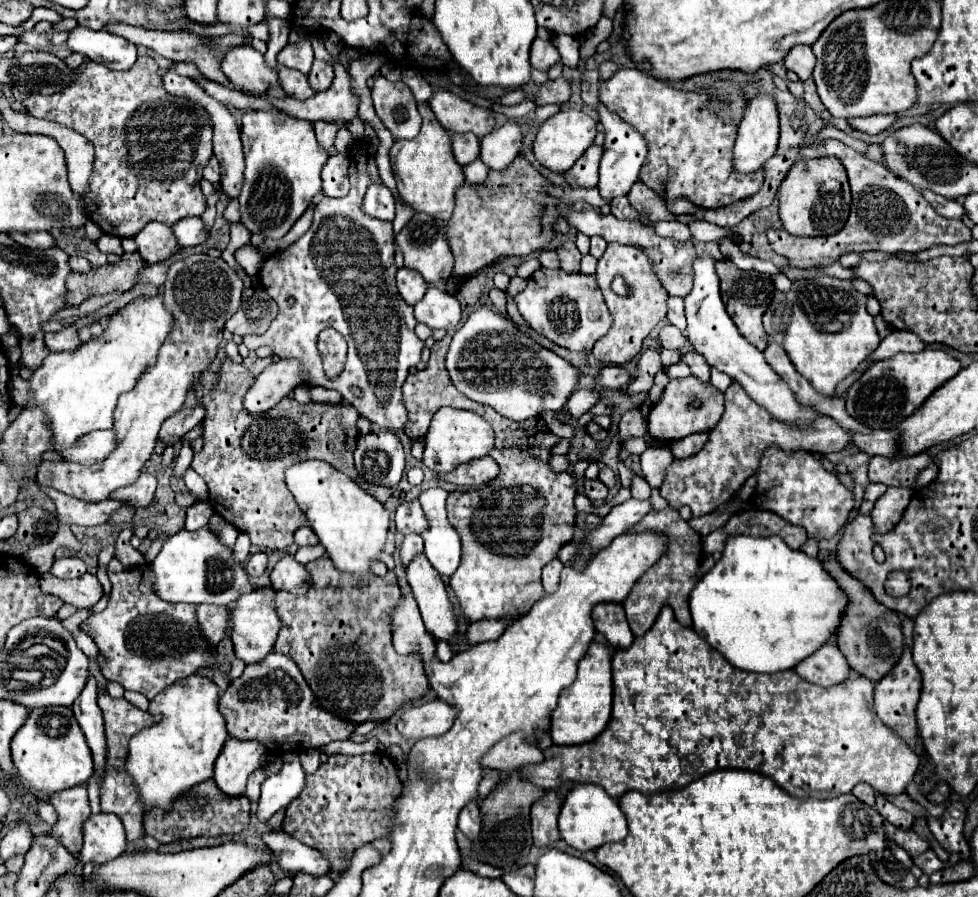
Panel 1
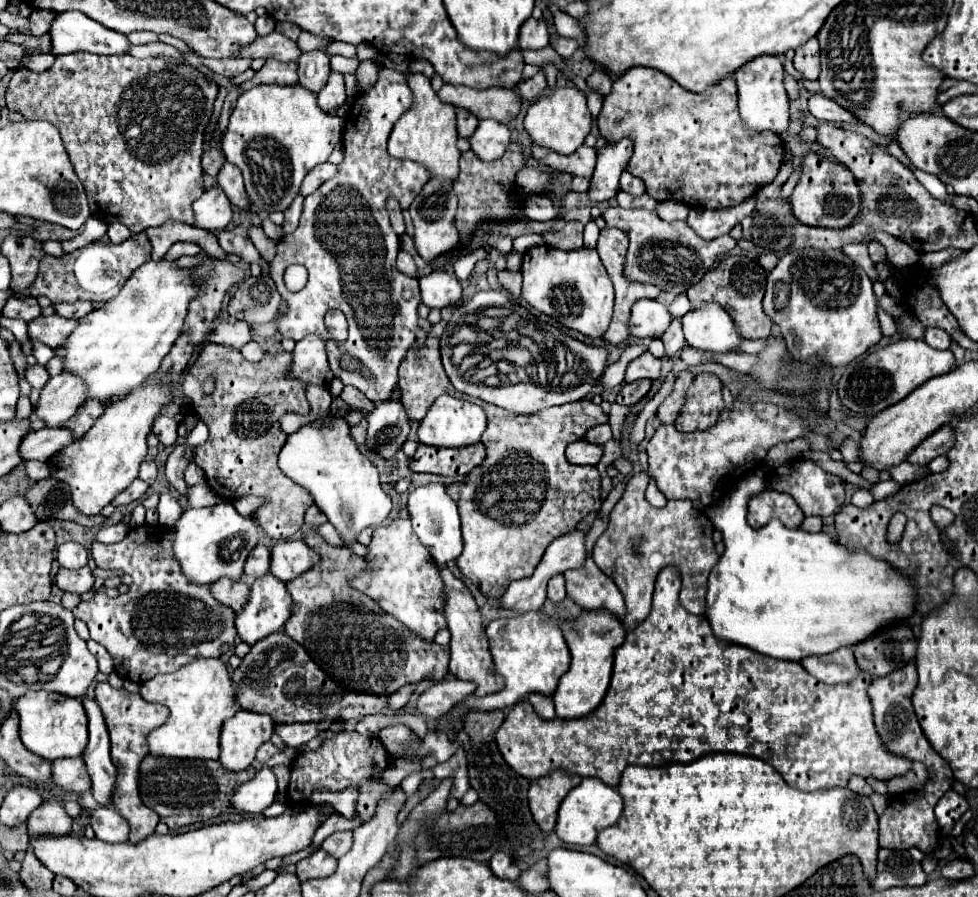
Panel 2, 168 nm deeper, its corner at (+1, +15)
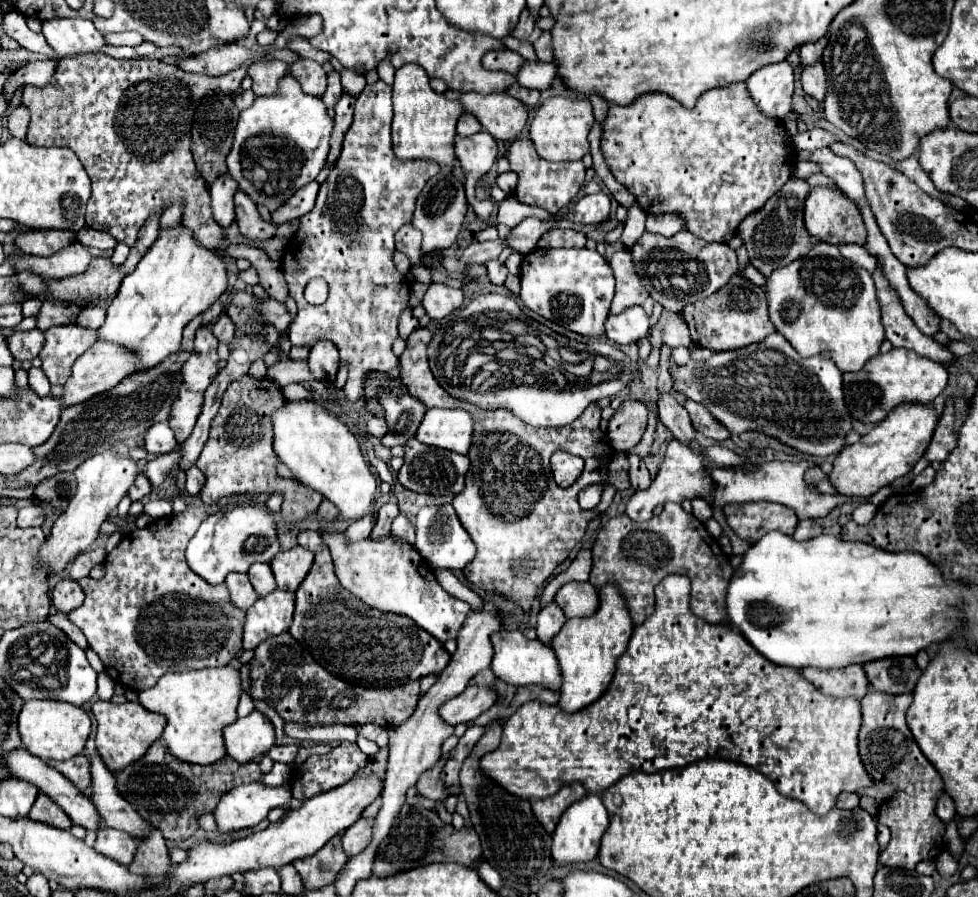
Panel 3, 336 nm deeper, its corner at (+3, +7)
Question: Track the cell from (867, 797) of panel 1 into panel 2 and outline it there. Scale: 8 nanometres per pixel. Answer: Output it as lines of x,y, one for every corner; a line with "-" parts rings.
853,775
851,779
849,779
849,785
847,785
853,793
859,793
859,795
871,795
873,793
873,789
869,787
869,783
863,779
863,777
857,777
857,775

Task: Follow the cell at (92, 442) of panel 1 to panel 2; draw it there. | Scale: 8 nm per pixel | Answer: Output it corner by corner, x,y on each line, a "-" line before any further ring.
43,427
37,431
31,431
23,437
23,441
19,443
19,453
23,457
23,461
47,461
51,455
59,453
63,447
67,447
69,443
73,443
73,433
57,427

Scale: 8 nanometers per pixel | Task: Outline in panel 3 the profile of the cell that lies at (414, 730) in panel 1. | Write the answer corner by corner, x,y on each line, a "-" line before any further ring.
469,685
461,695
445,701
439,707
439,715
449,725
469,723
477,719
481,713
485,713
495,701
497,701
497,693
493,693
491,689

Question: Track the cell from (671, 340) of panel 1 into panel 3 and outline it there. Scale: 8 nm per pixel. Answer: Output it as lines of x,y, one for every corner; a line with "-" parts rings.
631,307
625,309
625,313
619,313
617,317
609,315
605,323
607,337
619,345
637,343
645,337
649,337
649,315
643,307

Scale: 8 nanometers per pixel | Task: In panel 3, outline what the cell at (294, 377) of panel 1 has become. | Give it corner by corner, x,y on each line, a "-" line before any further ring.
317,341
311,345
309,357
309,371
313,379
321,383
333,383
337,369
339,369
339,353
331,341

